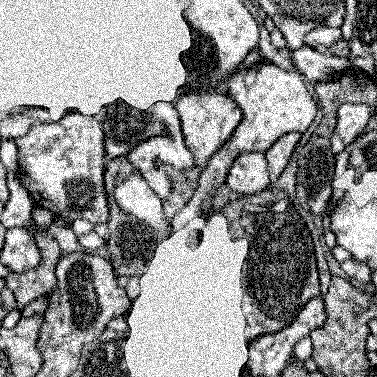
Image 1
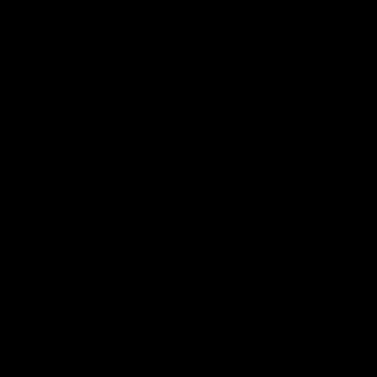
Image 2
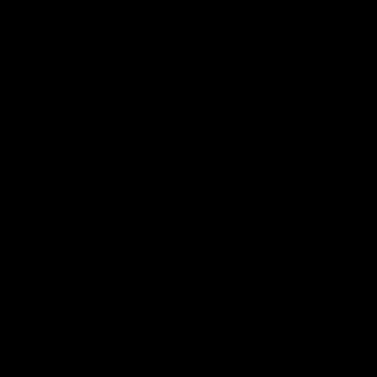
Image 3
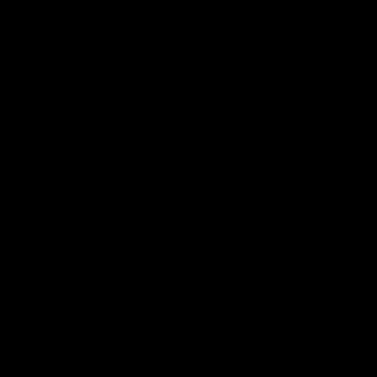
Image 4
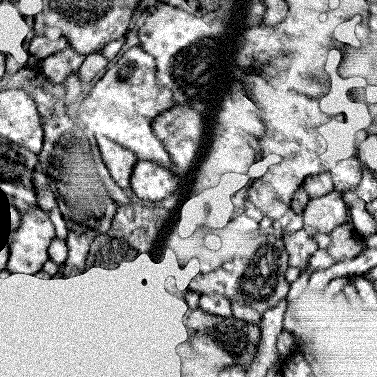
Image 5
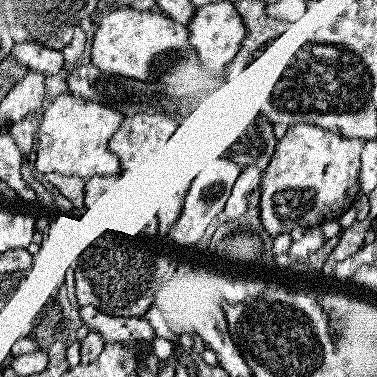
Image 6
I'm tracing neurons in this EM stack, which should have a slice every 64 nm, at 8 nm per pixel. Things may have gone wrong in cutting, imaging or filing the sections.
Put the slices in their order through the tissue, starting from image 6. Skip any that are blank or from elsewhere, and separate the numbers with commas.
6, 1, 5

